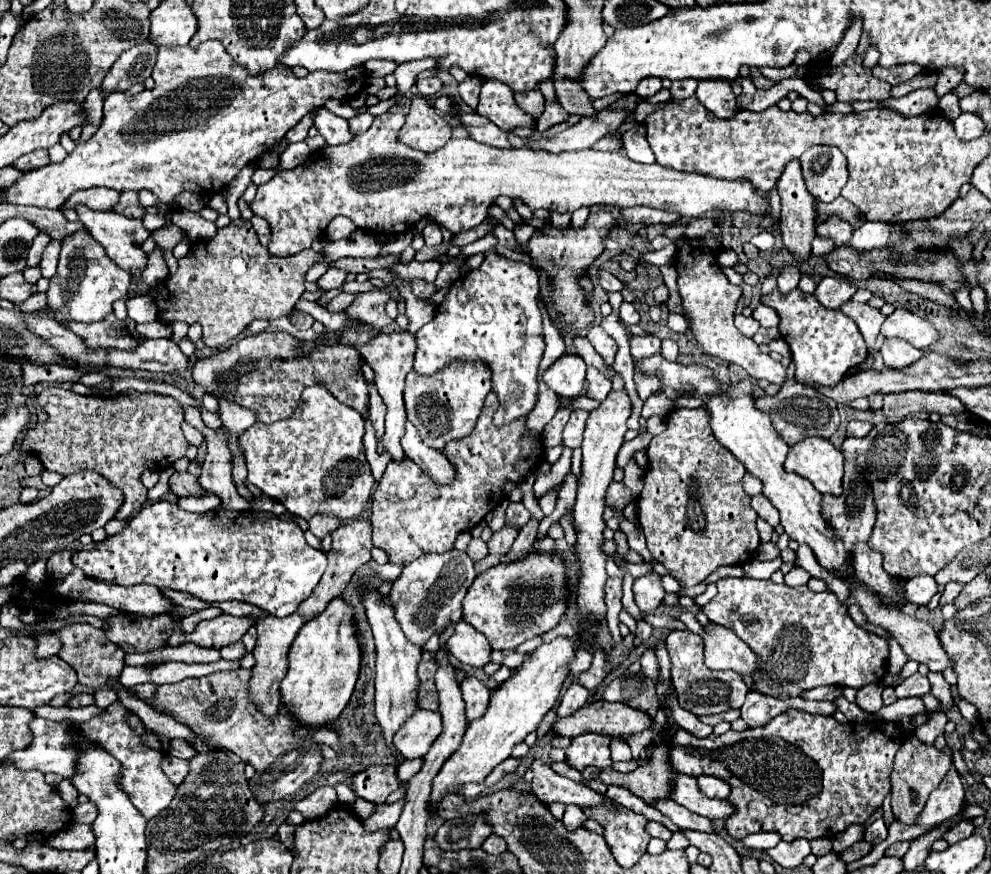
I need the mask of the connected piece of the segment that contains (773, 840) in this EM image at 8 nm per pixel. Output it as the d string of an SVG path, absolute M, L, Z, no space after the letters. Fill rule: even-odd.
M759 832L759 834L749 834L743 838L743 844L749 848L757 848L757 850L767 850L773 848L777 842L781 840L781 836L777 832Z

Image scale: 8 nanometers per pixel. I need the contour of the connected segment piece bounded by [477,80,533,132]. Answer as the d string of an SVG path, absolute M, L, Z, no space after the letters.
M485 80L479 96L477 114L489 118L499 128L511 132L515 126L531 126L533 118L525 114L513 98L513 92L509 86L497 82L497 80Z

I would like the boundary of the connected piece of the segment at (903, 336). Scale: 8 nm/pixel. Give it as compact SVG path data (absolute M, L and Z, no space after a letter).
M897 308L893 314L889 314L881 326L881 334L885 338L899 338L909 344L913 344L919 350L929 348L935 340L939 340L937 330L923 318L915 316L909 310Z

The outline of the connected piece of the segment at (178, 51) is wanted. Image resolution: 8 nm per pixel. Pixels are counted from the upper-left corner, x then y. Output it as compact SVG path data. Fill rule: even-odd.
M205 42L199 50L189 46L171 46L159 48L157 54L157 78L155 88L145 90L141 94L109 94L103 106L103 120L91 140L77 144L75 150L61 162L48 164L43 168L25 172L21 180L17 180L11 188L5 190L7 202L39 206L39 208L57 208L61 206L75 190L83 190L89 186L105 186L113 190L141 190L147 188L157 196L157 216L167 218L181 206L175 198L181 192L207 194L207 198L221 192L247 164L259 160L267 150L277 146L283 136L311 110L323 106L327 98L349 98L363 90L357 86L357 78L363 76L365 70L351 68L343 74L333 72L311 72L305 78L295 78L293 72L273 68L263 76L249 76L241 66L231 62L231 56L217 42Z

